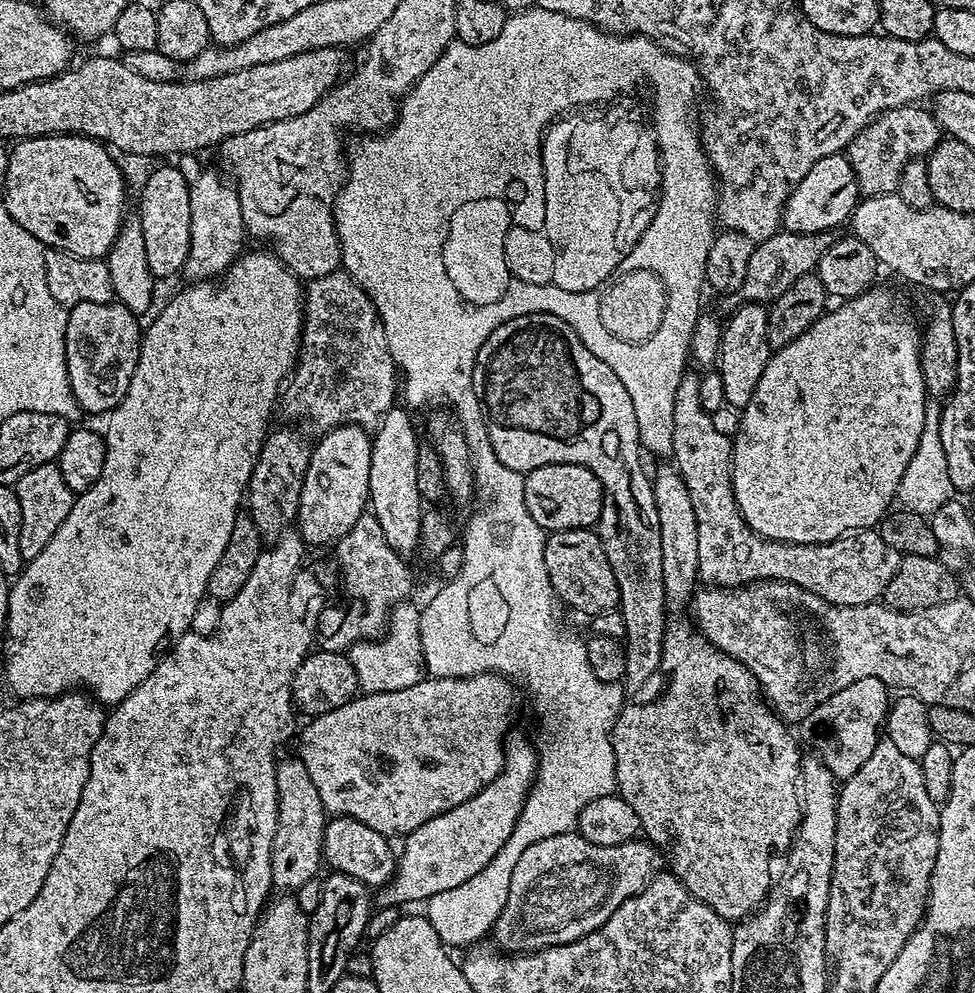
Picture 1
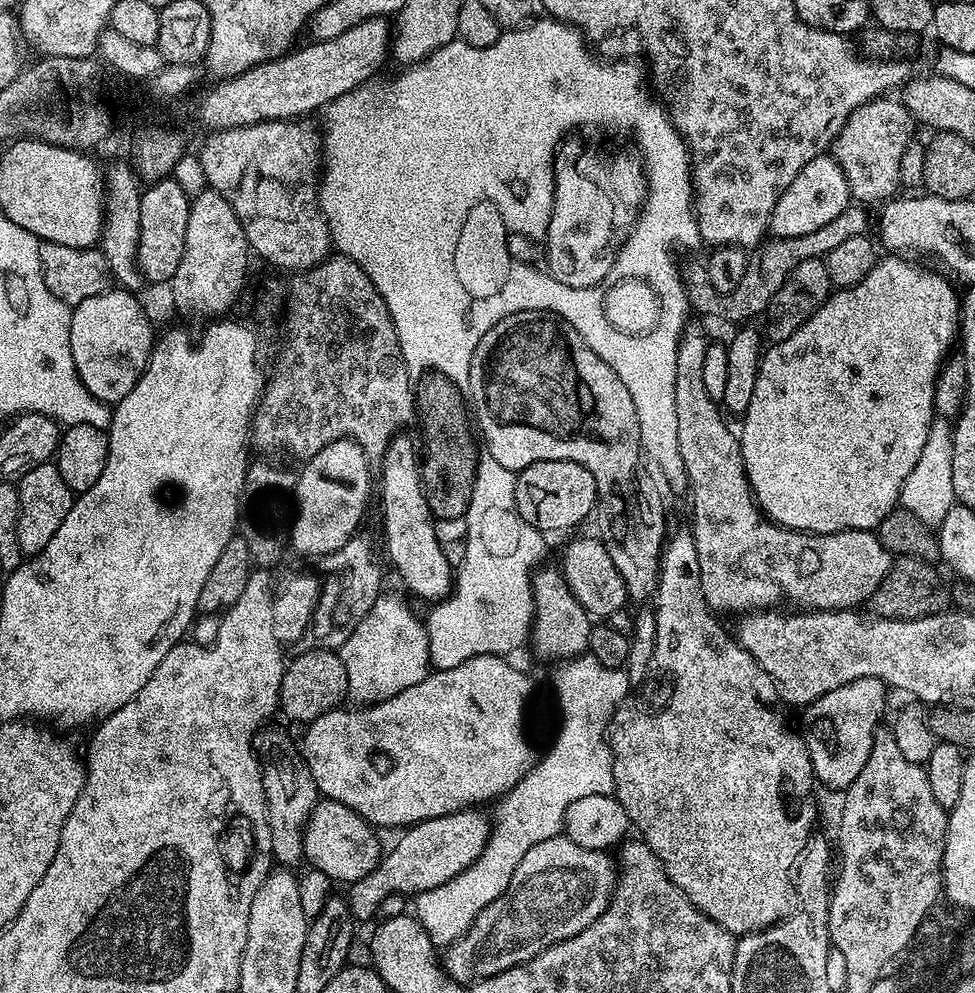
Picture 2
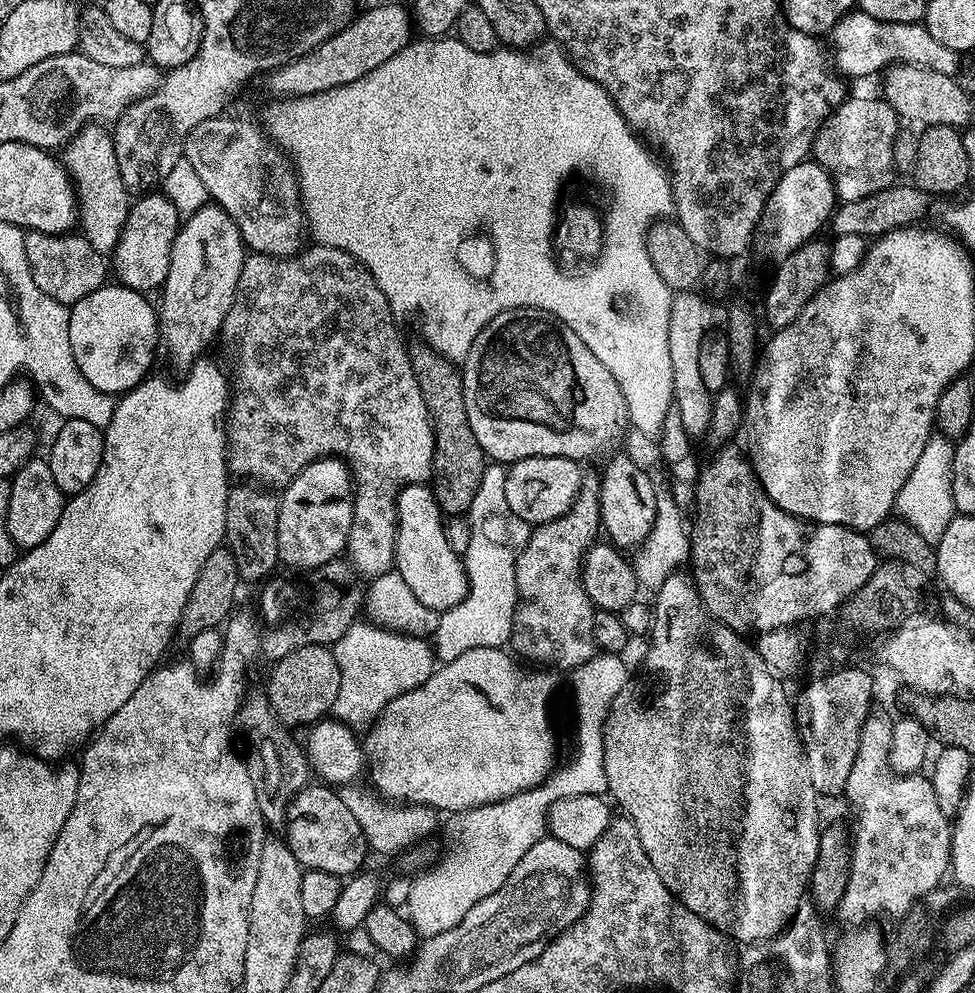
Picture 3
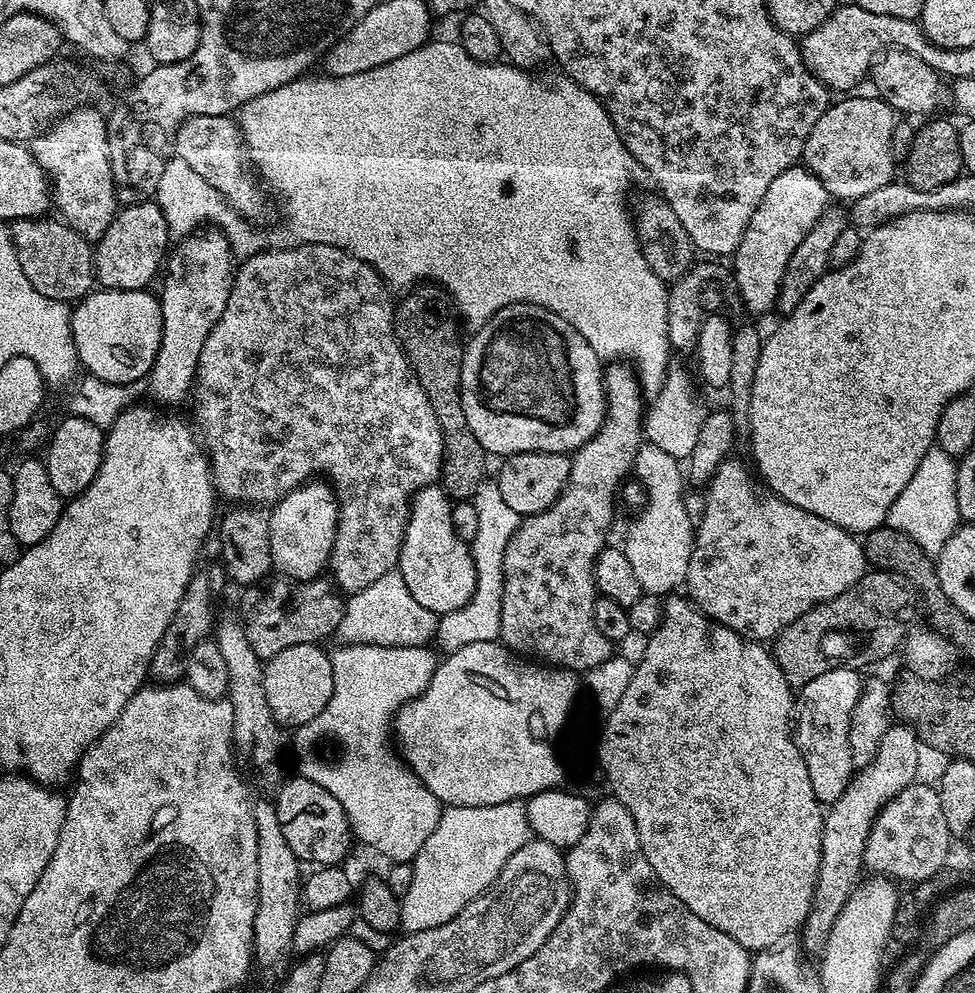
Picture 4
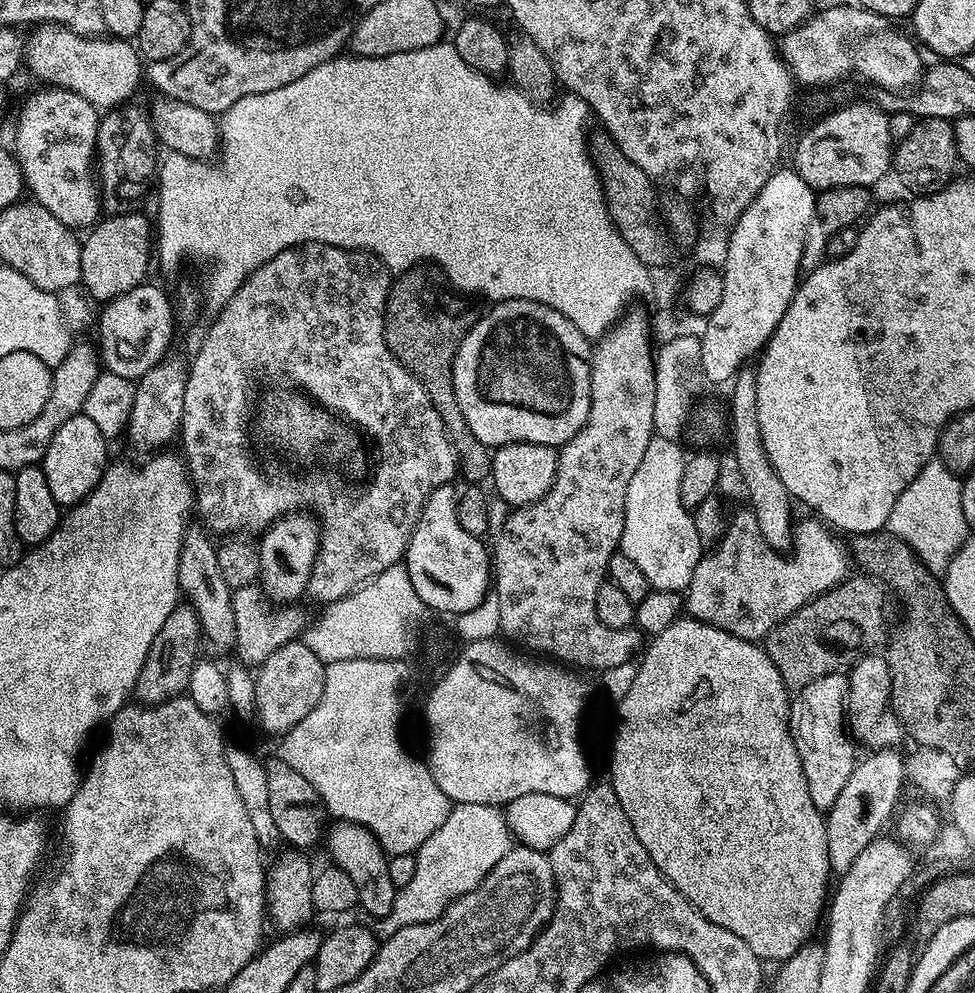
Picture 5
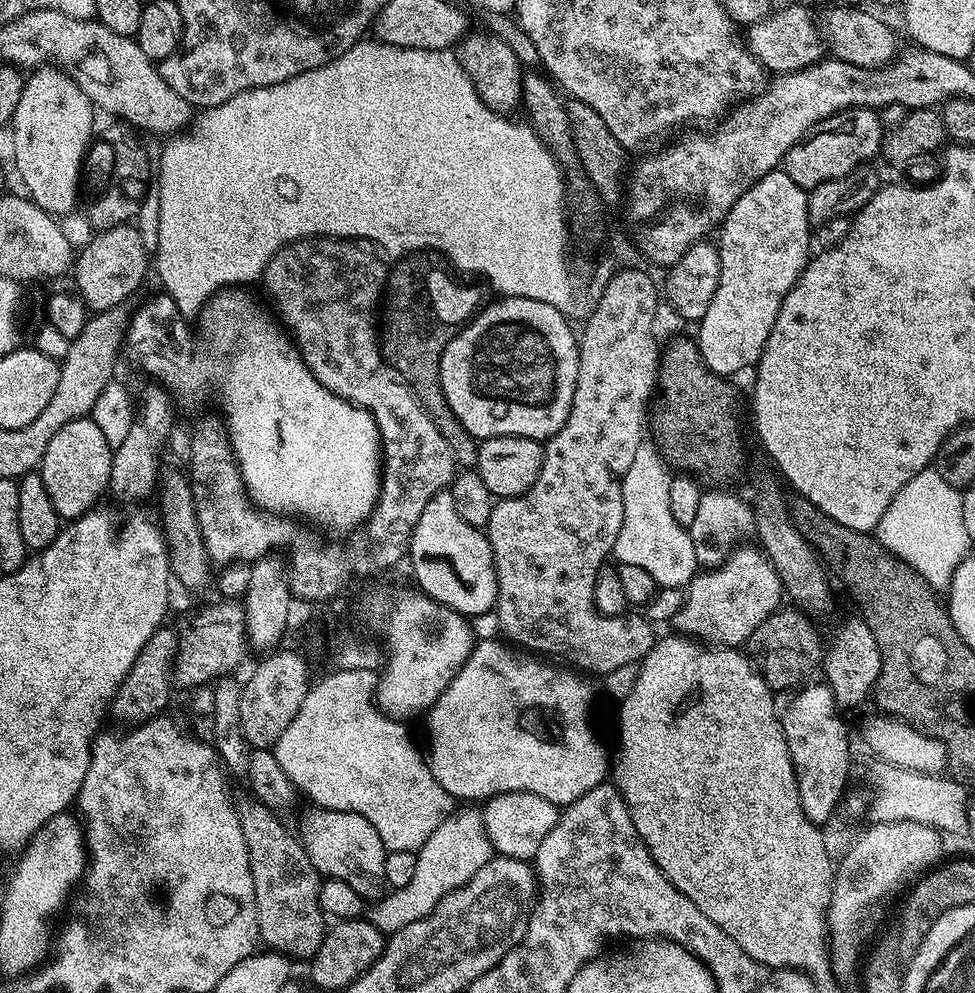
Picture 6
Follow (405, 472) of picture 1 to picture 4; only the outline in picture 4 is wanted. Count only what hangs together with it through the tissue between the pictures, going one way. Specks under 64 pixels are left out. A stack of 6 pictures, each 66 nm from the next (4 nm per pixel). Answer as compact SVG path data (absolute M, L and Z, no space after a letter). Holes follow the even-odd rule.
M439 483L420 488L412 495L408 520L404 524L398 569L407 589L419 605L437 614L453 612L476 593L476 567L471 547L454 530L452 505L447 492Z

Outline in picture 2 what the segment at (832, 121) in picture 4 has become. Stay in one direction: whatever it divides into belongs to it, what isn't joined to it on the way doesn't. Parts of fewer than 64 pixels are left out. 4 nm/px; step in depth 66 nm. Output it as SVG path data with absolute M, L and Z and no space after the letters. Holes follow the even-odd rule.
M877 98L858 106L854 114L842 126L832 143L830 154L842 168L852 200L864 206L872 206L875 200L887 202L897 195L896 188L901 187L899 163L903 151L914 140L912 131L918 128L906 106L896 98Z

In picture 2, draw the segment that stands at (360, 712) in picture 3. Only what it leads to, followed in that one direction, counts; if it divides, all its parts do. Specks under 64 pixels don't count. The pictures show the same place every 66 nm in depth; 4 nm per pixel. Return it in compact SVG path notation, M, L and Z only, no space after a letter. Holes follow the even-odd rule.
M381 594L374 606L354 626L354 634L338 650L348 675L347 699L356 706L377 704L394 694L402 694L406 686L418 686L429 674L432 659L425 621L408 609L404 600Z

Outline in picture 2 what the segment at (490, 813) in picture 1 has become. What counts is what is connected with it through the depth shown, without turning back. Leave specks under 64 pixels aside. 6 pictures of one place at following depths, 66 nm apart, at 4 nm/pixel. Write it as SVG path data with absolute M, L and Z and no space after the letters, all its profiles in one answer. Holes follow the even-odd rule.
M465 808L462 812L446 814L433 820L423 820L420 824L405 827L399 833L399 836L401 835L400 841L389 852L387 849L381 855L380 865L366 878L354 882L347 889L346 899L353 917L357 921L373 919L376 916L378 906L382 906L382 902L386 902L386 898L390 898L390 894L403 894L412 898L426 890L434 890L434 886L442 886L446 882L453 880L458 874L466 871L480 857L488 841L490 820L489 817L484 817L480 812L483 811L476 808Z

